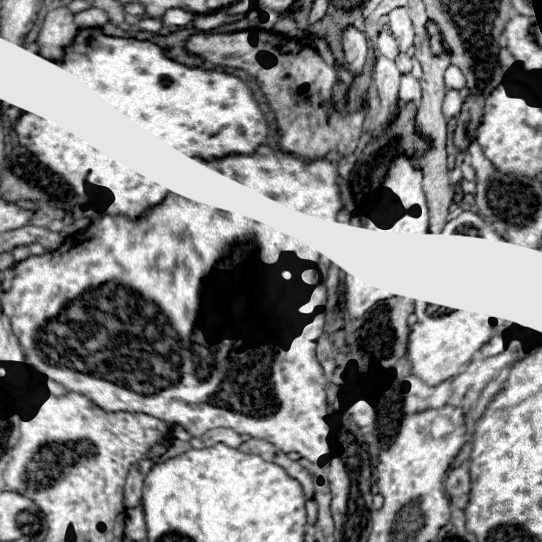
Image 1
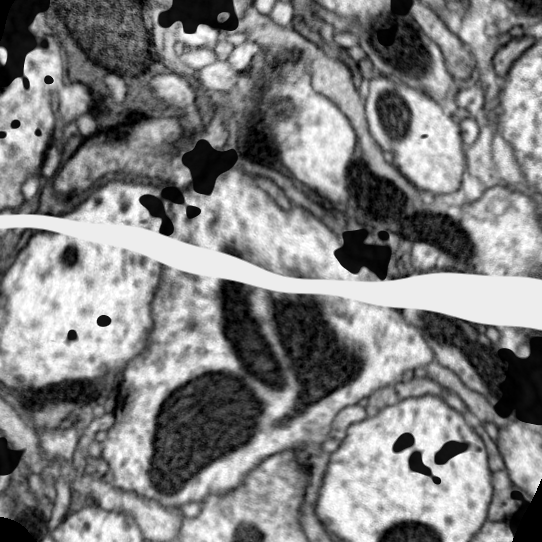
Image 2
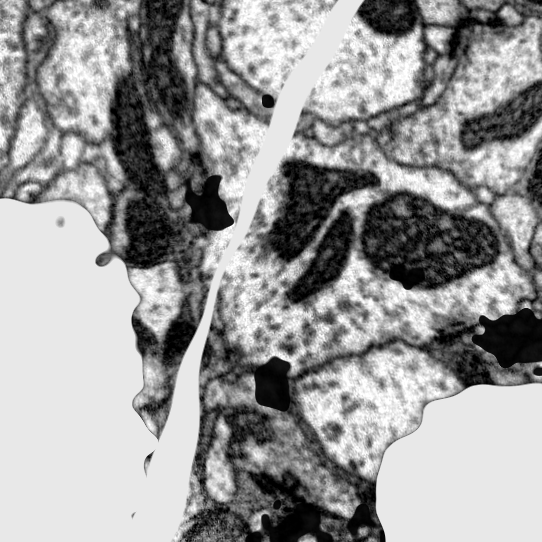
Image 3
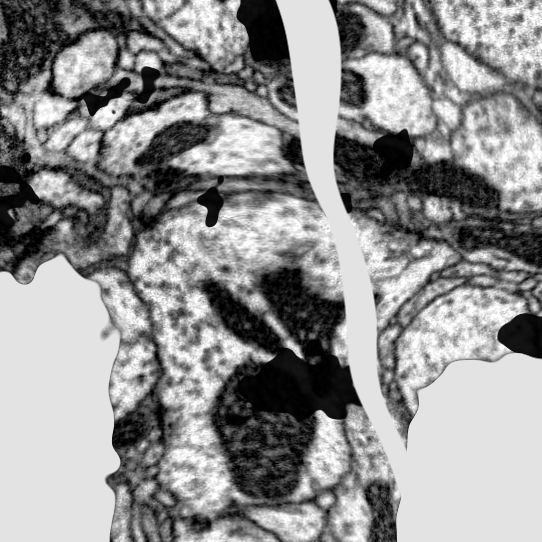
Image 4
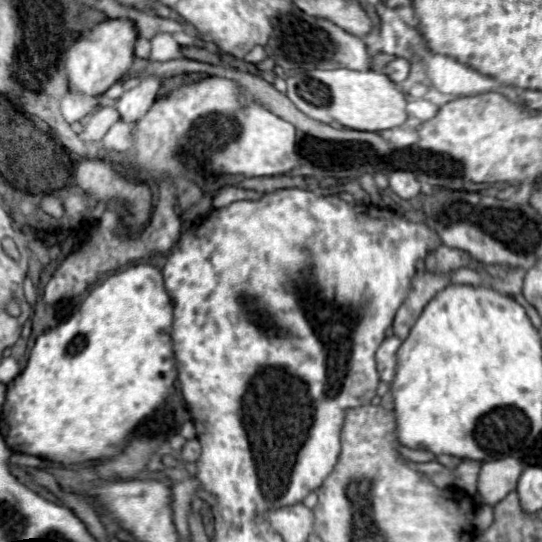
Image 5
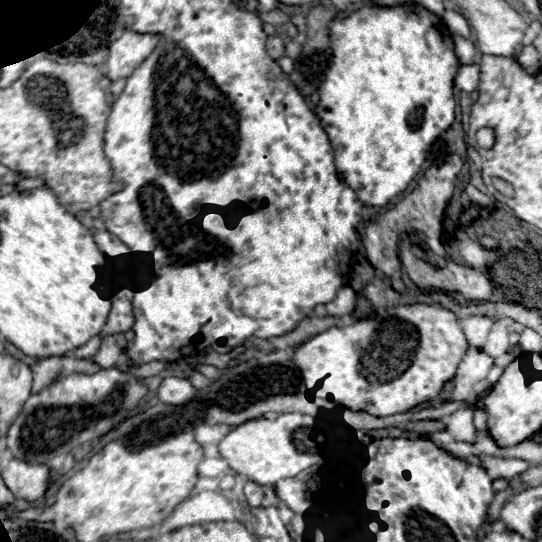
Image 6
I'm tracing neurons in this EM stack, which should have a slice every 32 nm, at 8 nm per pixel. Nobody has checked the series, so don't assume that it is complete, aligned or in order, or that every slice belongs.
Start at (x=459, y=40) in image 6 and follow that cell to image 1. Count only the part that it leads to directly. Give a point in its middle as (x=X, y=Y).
(x=94, y=19)

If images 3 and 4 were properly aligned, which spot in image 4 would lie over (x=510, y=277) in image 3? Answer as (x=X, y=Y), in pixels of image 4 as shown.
(x=211, y=493)

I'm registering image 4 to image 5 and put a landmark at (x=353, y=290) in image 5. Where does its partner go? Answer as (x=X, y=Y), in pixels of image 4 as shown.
(x=336, y=295)

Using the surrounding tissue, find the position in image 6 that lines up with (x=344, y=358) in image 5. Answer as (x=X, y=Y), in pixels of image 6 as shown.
(x=158, y=230)

